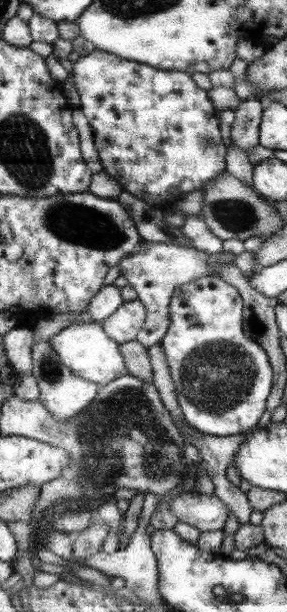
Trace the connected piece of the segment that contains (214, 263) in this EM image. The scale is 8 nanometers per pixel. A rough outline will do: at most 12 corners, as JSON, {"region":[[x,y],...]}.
{"region":[[147,241],[121,259],[146,310],[136,340],[160,343],[176,290],[235,256]]}

